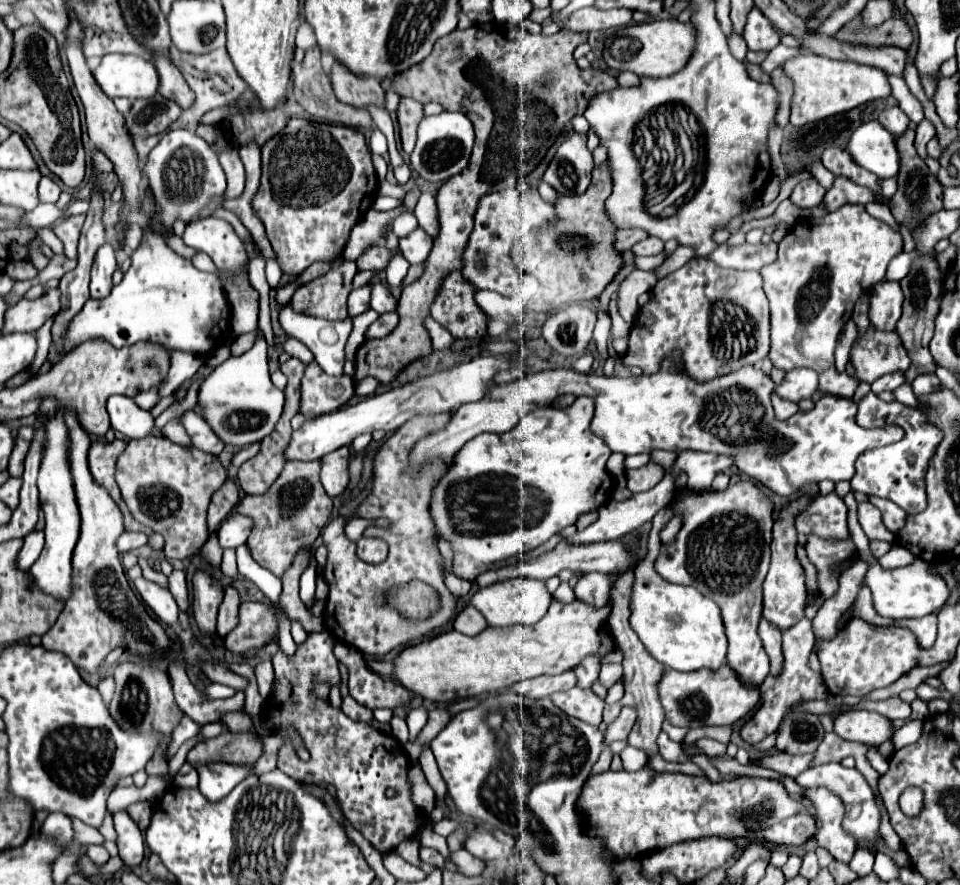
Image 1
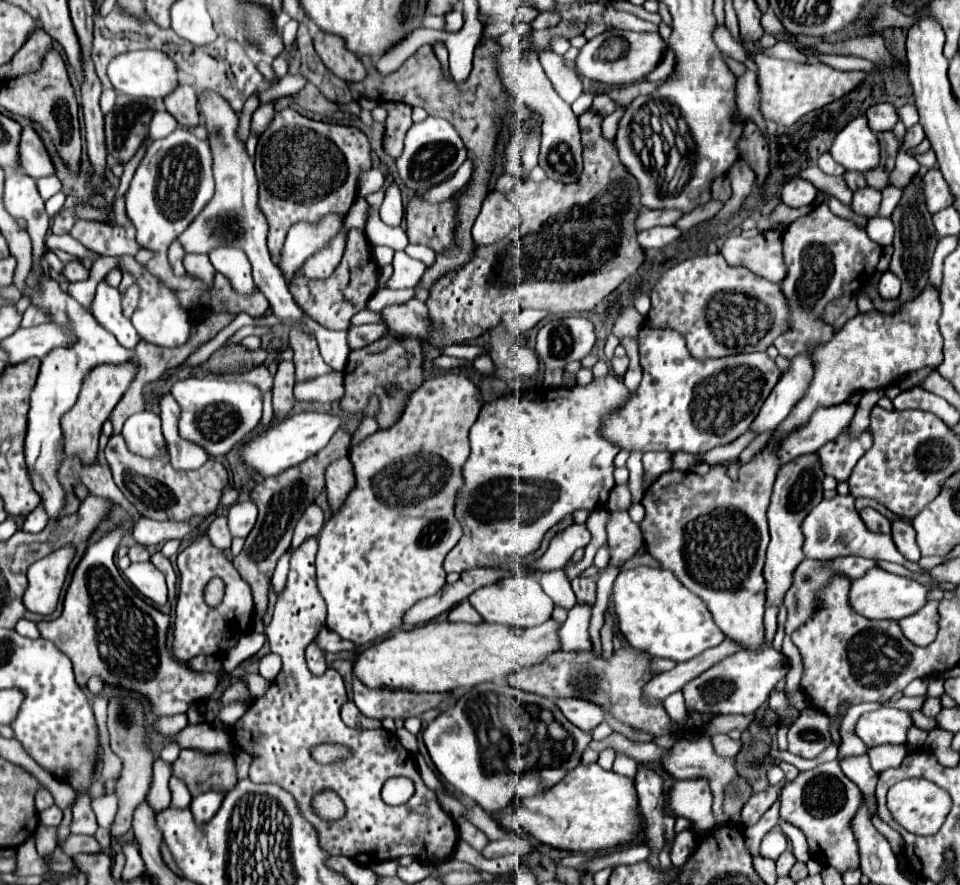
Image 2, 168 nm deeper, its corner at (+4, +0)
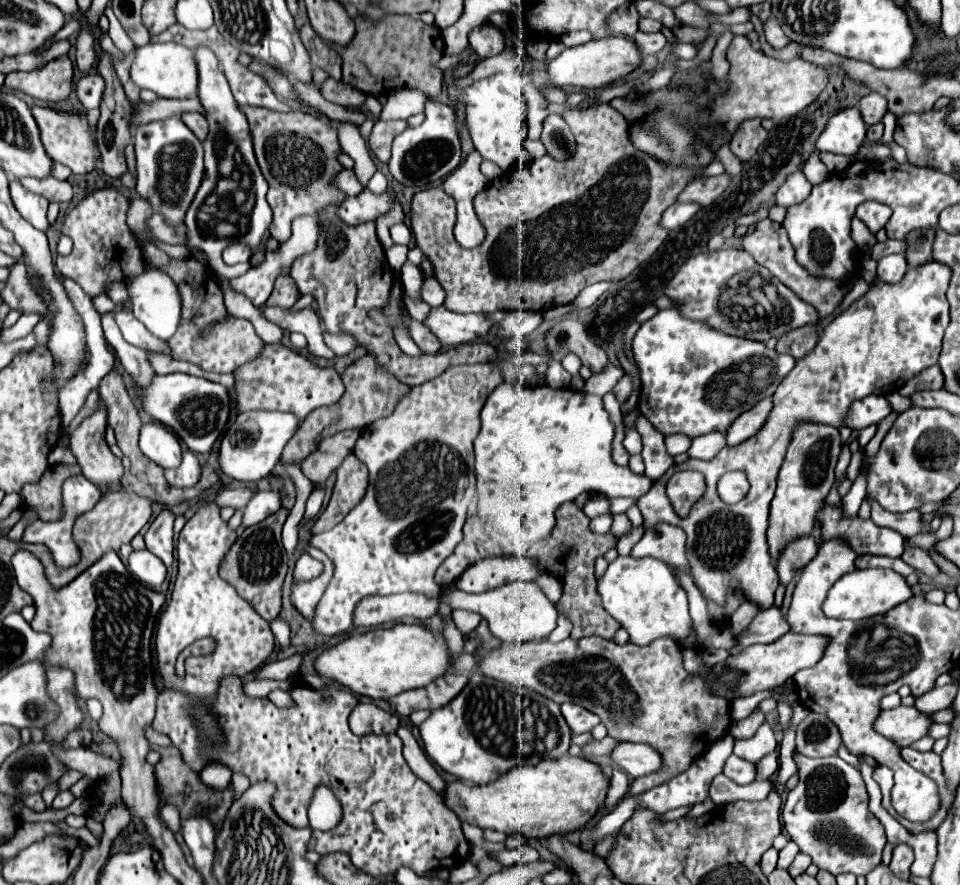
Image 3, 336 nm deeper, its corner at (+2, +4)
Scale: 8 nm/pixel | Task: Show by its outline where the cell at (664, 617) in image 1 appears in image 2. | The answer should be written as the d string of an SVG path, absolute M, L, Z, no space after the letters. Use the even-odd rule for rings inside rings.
M636 567L620 573L614 581L614 601L616 613L620 617L620 629L630 645L654 657L684 663L706 649L720 645L724 639L722 631L714 625L704 601L690 593L672 573L662 569Z

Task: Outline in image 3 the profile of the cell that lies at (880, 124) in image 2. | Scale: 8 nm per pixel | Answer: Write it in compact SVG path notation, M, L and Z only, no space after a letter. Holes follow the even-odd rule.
M870 93L870 95L860 99L858 109L860 109L860 115L862 115L866 125L878 123L882 119L884 111L886 111L886 99L882 95L878 95L878 93Z

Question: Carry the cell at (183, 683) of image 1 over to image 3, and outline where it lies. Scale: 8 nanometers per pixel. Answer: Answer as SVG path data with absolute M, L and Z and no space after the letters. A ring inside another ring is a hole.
M292 655L288 659L268 663L258 671L258 679L288 679L290 675L294 675L298 671L300 659L302 659L300 655Z

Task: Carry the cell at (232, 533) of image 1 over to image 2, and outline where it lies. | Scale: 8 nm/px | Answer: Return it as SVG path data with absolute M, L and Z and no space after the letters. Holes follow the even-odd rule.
M244 501L244 503L234 503L228 511L228 529L232 537L246 537L254 523L256 523L256 515L258 511L254 509L252 501Z

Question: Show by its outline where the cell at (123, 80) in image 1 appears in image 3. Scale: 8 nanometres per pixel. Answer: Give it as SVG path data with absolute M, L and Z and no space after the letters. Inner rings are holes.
M148 43L144 47L138 47L130 75L140 89L150 89L158 97L190 99L198 93L198 69L194 51L178 43Z

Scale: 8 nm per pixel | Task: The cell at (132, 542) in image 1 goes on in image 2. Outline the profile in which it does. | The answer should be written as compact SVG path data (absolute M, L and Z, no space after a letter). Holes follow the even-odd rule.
M142 517L134 531L132 531L132 539L144 547L152 547L158 545L162 541L170 541L170 539L184 539L192 529L196 529L202 523L202 519L192 519L188 523L176 523L176 521L152 521Z

